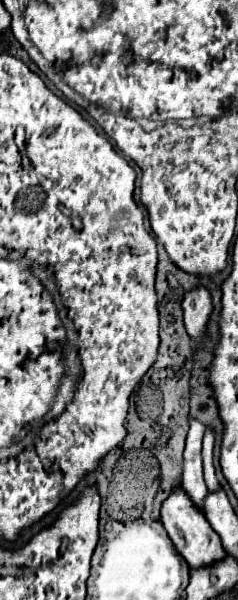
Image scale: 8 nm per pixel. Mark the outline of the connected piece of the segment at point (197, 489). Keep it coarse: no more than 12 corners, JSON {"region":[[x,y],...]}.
{"region":[[190,418],[182,488],[202,510],[208,488],[200,454],[206,426]]}

